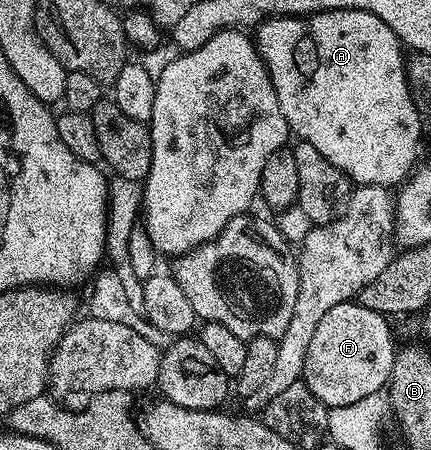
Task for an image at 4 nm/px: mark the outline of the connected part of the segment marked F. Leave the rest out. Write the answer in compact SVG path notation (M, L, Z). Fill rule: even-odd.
M356 300L331 307L331 311L319 319L311 347L307 347L303 380L311 395L334 409L347 407L347 403L359 403L359 399L367 399L367 395L382 392L389 384L399 350L398 343L393 342L389 321L386 314L371 311L371 307L363 307Z

